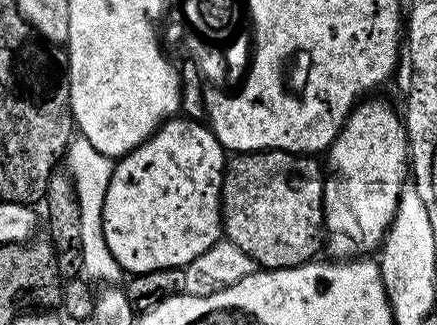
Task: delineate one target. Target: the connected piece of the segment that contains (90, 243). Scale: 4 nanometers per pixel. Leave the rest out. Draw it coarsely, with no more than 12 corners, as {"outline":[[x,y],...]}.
{"outline":[[80,135],[64,163],[81,214],[83,272],[115,284],[124,273],[102,232],[115,162]]}

